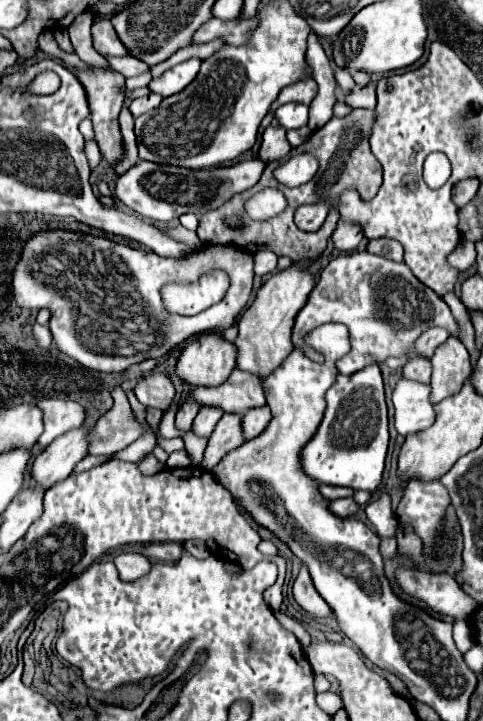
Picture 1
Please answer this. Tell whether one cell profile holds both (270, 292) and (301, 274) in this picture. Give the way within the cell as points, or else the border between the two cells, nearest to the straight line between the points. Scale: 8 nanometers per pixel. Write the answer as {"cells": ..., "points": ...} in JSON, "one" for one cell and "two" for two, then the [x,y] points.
{"cells":"one","points":[[287,288]]}

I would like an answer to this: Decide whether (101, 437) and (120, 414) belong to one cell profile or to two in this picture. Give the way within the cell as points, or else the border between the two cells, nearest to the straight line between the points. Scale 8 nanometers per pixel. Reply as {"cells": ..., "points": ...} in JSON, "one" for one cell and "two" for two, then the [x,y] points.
{"cells":"one","points":[[113,427]]}

